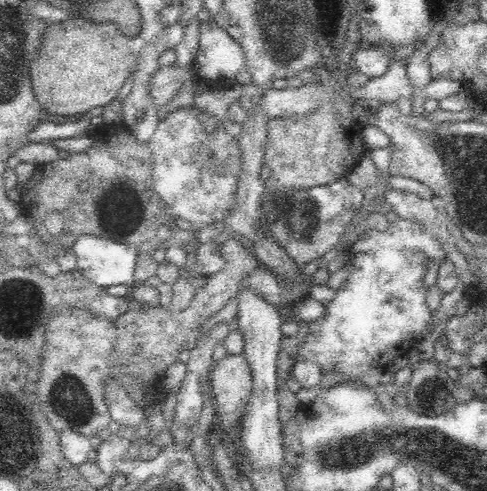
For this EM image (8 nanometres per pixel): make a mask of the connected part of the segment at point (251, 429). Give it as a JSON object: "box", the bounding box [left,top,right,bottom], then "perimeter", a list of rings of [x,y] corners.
{"box":[238,287,287,471],"perimeter":[[[250,287],[239,289],[238,298],[238,330],[244,336],[243,355],[249,363],[253,386],[249,402],[240,424],[241,442],[248,452],[252,464],[274,466],[287,471],[283,447],[282,423],[279,419],[277,359],[283,342],[281,326],[287,320],[279,314],[278,309],[266,303]]]}

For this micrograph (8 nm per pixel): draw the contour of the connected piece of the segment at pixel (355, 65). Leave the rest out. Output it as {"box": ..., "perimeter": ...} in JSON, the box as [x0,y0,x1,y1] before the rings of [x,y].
{"box":[350,45,390,78],"perimeter":[[[360,45],[350,62],[353,75],[366,74],[369,78],[383,75],[390,66],[390,54],[376,45]]]}

